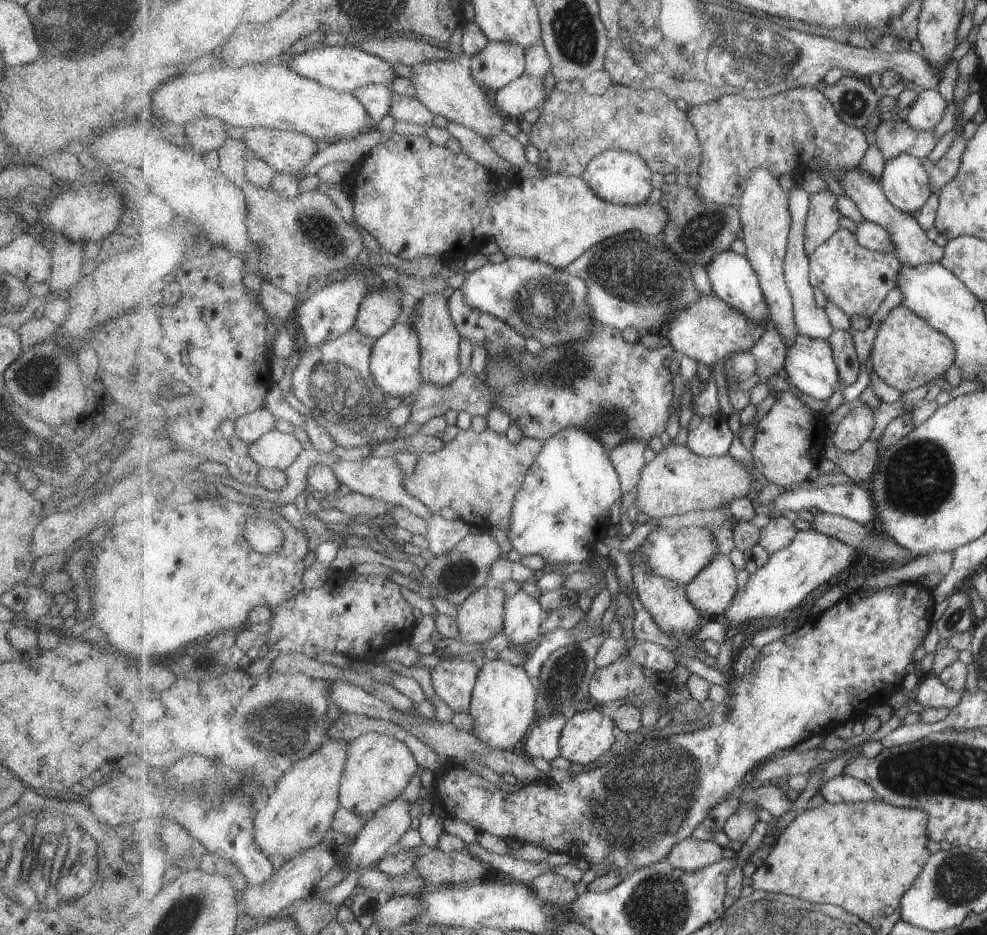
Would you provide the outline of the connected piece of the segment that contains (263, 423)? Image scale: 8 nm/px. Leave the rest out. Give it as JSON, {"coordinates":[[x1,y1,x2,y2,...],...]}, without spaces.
{"coordinates":[[261,407,235,422,235,434,245,443,252,445,264,434,275,430,275,422,275,416,267,408]]}

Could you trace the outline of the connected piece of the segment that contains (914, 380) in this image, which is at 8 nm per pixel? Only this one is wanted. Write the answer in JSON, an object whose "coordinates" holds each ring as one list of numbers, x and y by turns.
{"coordinates":[[899,304,880,324,872,346,874,372,887,384,901,392,915,390,925,382,933,382,943,375,953,362,951,339,932,327,907,305]]}

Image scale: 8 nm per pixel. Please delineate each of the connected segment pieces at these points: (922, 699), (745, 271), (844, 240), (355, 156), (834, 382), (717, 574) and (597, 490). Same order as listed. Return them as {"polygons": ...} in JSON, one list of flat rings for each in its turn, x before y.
{"polygons":[[[928,673,915,689,918,692,919,702,925,707,953,708,958,704,963,691,947,688,939,675]],[[733,250,725,251,718,254,718,257,715,257,706,269,713,285,713,294,739,309,748,319,759,321,761,324,769,321,770,308,766,295,763,292,759,275,746,255,739,255]],[[841,228,818,249,815,249,810,256,809,282,813,288,818,288,821,293,825,294,830,304,841,309,844,315,850,317,853,314,862,314,870,318,879,310,879,306,887,298,889,290,898,286,898,276,904,266,905,264,897,257,896,253,872,251,864,247,851,230]],[[373,128,370,129,369,133,363,133,361,137,357,137,356,139,329,144,329,146,325,146,322,150,319,150,309,161,309,164,297,171,295,176,301,173,317,175,320,168,332,162,347,161,355,164,355,162,359,162,361,158,364,158,380,144,381,136,383,136,383,134]],[[799,334,796,341,788,348,784,370,787,371,791,386,819,400,831,398,837,389,842,388,838,363,834,357,834,346,829,339,814,339]],[[720,554,687,585,691,602,709,619,723,618,737,594,737,572,729,555]],[[568,426,546,440,522,489,515,497,514,512,508,534,512,546,521,555,538,554,547,563,586,562,593,564,595,546,609,532,611,506,623,496,622,482,611,458,611,449,585,427]]]}

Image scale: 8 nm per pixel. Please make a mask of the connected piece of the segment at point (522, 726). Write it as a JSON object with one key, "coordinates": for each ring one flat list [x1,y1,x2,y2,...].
{"coordinates":[[499,658,485,661,472,692,470,712,475,719,474,734,479,742,491,748,511,751,517,742,528,736,538,718,538,690,521,664,511,664]]}

